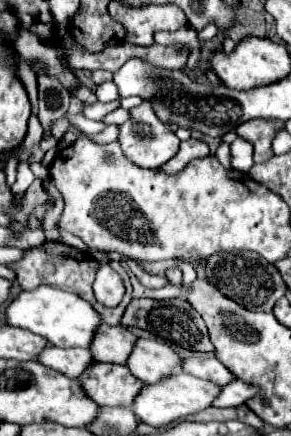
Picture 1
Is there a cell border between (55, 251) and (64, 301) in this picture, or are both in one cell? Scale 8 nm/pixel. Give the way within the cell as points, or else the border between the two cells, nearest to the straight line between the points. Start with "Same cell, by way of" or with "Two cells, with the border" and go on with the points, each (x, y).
Two cells, with the border (23, 289), (34, 290), (41, 284), (48, 284), (61, 290), (77, 293), (100, 314), (102, 323)

